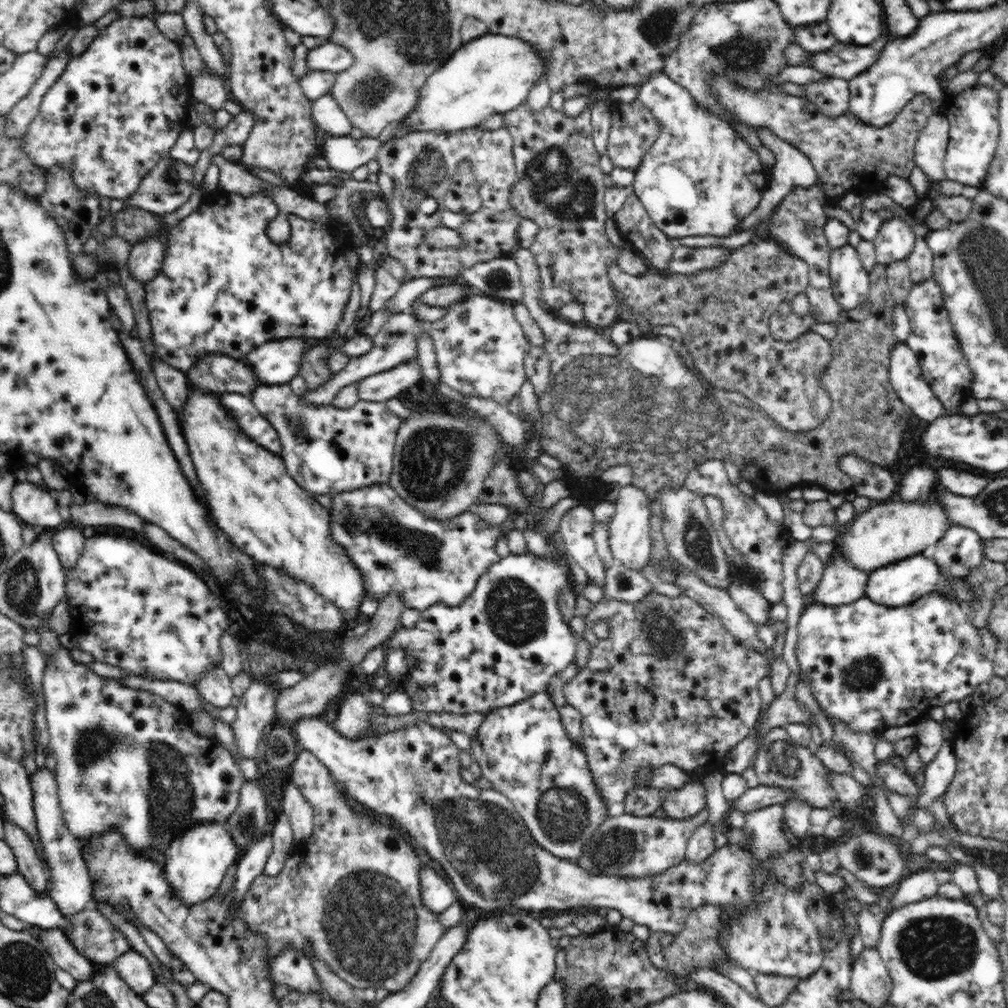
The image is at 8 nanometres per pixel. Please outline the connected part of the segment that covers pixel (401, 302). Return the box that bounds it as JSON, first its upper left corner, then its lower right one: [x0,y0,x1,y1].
[383,277,459,315]

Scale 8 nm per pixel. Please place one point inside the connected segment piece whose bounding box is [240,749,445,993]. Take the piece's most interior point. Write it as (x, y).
(350, 895)

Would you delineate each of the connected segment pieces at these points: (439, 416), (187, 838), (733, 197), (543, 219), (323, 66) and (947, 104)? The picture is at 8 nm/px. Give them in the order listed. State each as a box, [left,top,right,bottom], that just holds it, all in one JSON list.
[[389,411,504,520],[165,821,238,905],[631,71,768,241],[503,103,620,330],[307,41,354,73],[942,85,1000,187]]

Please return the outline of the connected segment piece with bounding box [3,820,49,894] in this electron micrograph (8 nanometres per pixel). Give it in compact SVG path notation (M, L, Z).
M4 820L4 841L10 845L17 860L17 870L28 881L28 884L38 893L49 890L49 871L42 861L43 855L38 853L34 841L30 842L28 835L19 830L18 825L10 820Z

